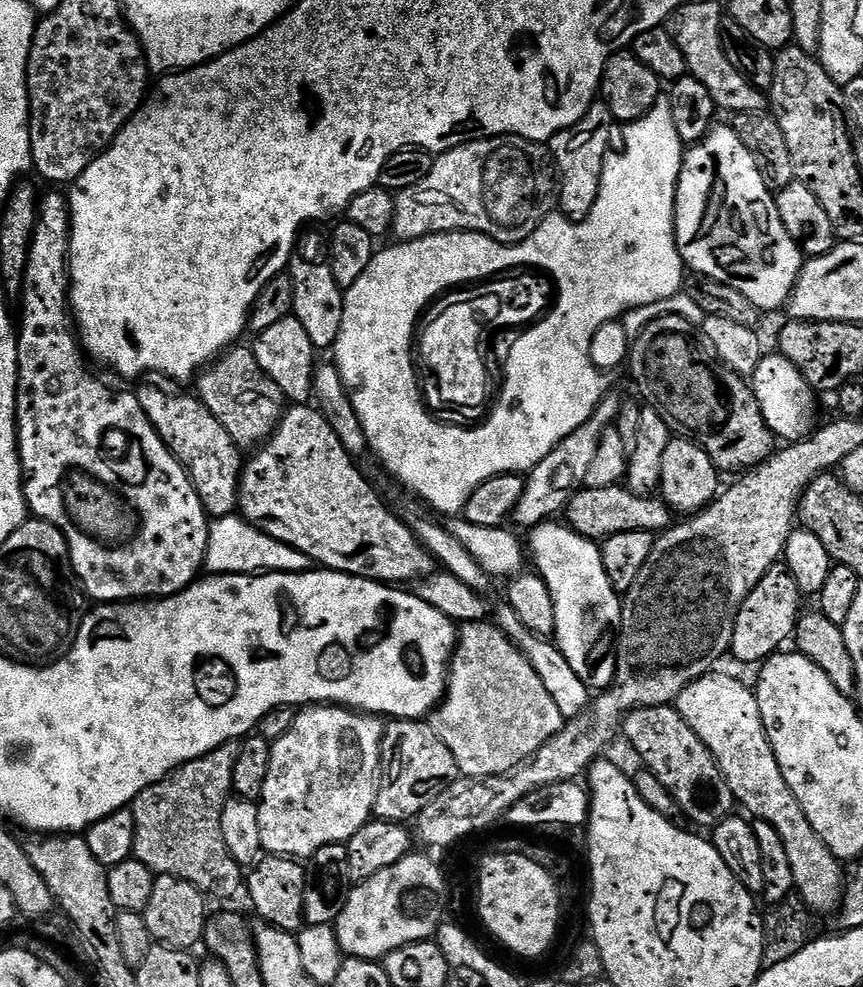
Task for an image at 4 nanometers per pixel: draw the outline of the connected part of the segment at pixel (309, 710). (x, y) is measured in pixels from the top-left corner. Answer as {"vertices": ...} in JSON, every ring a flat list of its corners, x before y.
{"vertices":[[304,706,297,711,290,730,282,738,271,741,270,774,266,774,266,786,258,801,265,853,312,858,322,846,345,843,373,819,384,729,385,725,377,717,338,706]]}

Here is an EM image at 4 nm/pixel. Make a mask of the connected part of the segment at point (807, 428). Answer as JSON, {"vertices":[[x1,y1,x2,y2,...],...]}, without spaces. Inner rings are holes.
{"vertices":[[776,352,770,356,763,355,755,368,750,387,759,403,763,420,777,439,782,438,788,444,796,443,815,431,817,421,815,422,814,412,817,395,789,359]]}

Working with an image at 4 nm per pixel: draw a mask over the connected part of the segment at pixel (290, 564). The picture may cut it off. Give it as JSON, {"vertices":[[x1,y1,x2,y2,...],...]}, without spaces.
{"vertices":[[239,515,221,516,211,521,208,530,208,558,206,568,212,574,263,574,265,572,306,572,310,561,306,554,270,538,253,524,247,524]]}

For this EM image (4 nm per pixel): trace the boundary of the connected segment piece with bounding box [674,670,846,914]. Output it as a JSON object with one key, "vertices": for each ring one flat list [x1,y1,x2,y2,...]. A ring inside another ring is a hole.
{"vertices":[[713,670,707,676,695,680,686,690,682,690,682,694,674,701,674,707,680,713,680,717,688,723,690,730,698,734,698,738,718,762,730,790,736,796,737,805,741,809,744,807,743,811,749,817,774,826,774,830,778,832,778,838,782,838,782,847,786,849,786,859,790,861,790,874,794,874,794,892,799,903,812,914,835,913,844,899,845,869,840,869,843,868,841,861,836,859,826,846,826,842,818,838,814,826,810,826,810,818,802,814,802,806,798,806,798,798,794,798,790,786,786,786,786,778,782,778,782,770,774,758,774,750,762,726,762,714,758,710,755,691,749,685,747,688,742,681,735,680,732,676,723,676,720,670]]}

